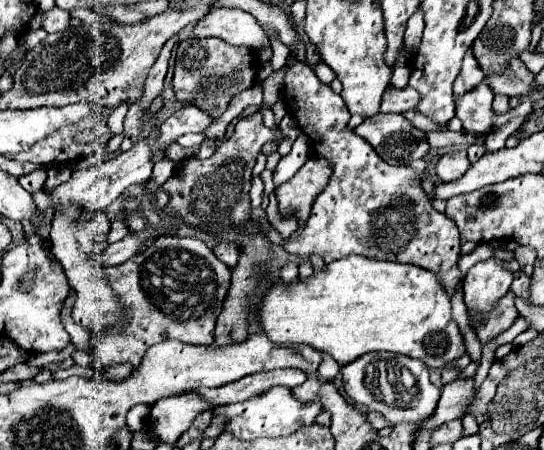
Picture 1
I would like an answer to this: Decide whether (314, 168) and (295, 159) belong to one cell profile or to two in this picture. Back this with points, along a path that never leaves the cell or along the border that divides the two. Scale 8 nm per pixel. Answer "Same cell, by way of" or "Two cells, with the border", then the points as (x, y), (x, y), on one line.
Two cells, with the border (276, 187), (284, 184), (284, 182), (288, 182), (313, 155)

